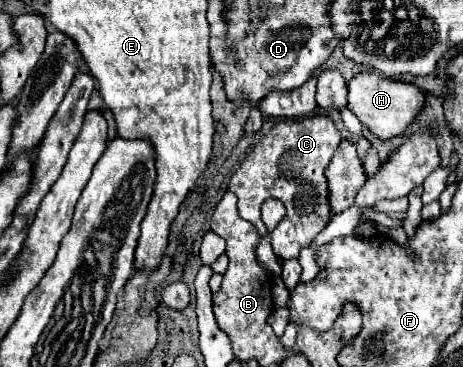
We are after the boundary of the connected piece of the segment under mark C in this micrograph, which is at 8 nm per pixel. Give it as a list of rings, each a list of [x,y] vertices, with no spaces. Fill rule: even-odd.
[[[316,114],[316,116],[306,116],[302,120],[288,120],[288,122],[278,122],[256,146],[252,152],[246,154],[244,162],[240,164],[240,168],[232,174],[228,190],[234,192],[238,196],[238,212],[244,220],[250,220],[256,230],[260,232],[260,236],[270,238],[272,248],[276,252],[276,256],[280,256],[282,260],[288,258],[298,258],[300,248],[304,248],[310,240],[314,240],[314,236],[318,232],[324,230],[324,226],[330,220],[330,208],[326,204],[326,178],[324,178],[324,170],[330,164],[336,148],[340,144],[340,134],[336,130],[336,126],[332,124],[332,120],[324,114]],[[266,198],[276,198],[286,206],[286,216],[282,218],[282,222],[270,232],[266,228],[266,224],[260,218],[260,206]]]

